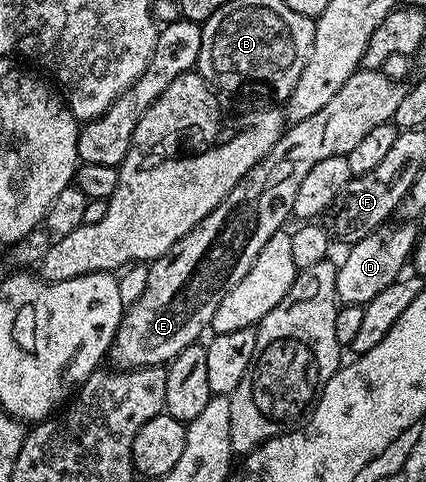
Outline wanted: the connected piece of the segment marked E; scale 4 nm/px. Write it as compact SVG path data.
M358 69L354 75L347 77L347 85L343 85L343 89L339 89L339 93L335 93L335 97L331 97L331 101L327 101L327 105L323 105L319 113L307 117L307 121L286 126L271 153L267 153L263 161L255 164L242 177L239 185L235 185L235 189L227 193L227 197L208 217L195 225L191 233L182 237L172 251L148 264L145 291L139 301L132 303L122 314L121 324L109 347L108 358L113 359L112 366L117 369L160 367L173 360L184 347L198 342L202 338L200 335L212 324L219 301L223 301L223 297L227 297L227 293L231 293L232 287L242 279L243 273L251 269L255 257L259 257L259 249L263 249L263 245L271 241L273 234L286 226L285 218L288 220L292 216L295 193L299 190L303 177L307 177L307 172L318 161L327 157L349 155L365 134L375 129L375 125L390 122L399 101L403 101L405 89L405 83L391 81L391 77L387 77L382 71Z

